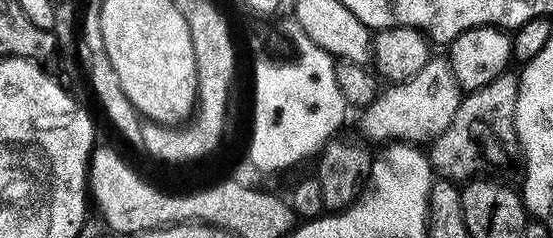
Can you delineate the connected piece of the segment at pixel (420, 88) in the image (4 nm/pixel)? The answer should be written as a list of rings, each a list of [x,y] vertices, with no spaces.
[[[435,56],[425,64],[425,68],[421,68],[421,72],[417,72],[417,76],[413,76],[413,80],[388,85],[386,89],[376,94],[371,103],[362,107],[360,114],[363,115],[359,118],[359,130],[364,134],[362,137],[368,143],[406,142],[408,144],[430,144],[435,141],[437,136],[441,136],[441,132],[445,132],[445,128],[449,128],[449,124],[453,124],[453,116],[457,116],[460,97],[461,91],[451,71],[450,61],[446,57],[439,58],[439,56]]]

